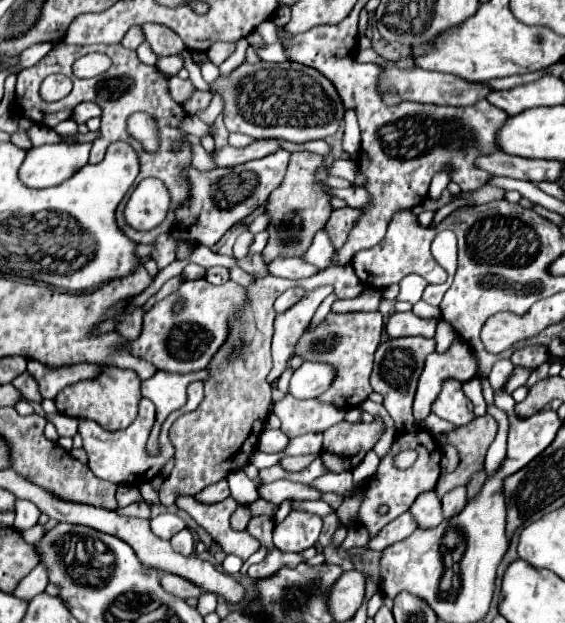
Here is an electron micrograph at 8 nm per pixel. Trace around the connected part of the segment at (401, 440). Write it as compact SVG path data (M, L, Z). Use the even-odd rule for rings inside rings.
M411 431L411 433L399 433L395 437L395 443L391 447L391 453L387 457L381 459L381 465L377 469L377 473L367 481L367 491L365 491L365 499L361 503L359 509L359 521L367 527L367 531L371 533L371 537L375 537L389 521L397 519L399 515L403 515L405 511L409 511L411 503L425 491L431 491L439 479L439 461L441 461L441 447L437 445L435 437L429 435L427 431ZM403 449L415 449L417 451L417 461L409 467L409 469L397 469L393 465L395 457L403 451ZM379 505L387 505L389 511L385 515L379 513Z

